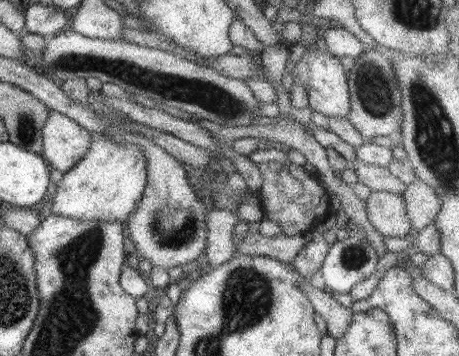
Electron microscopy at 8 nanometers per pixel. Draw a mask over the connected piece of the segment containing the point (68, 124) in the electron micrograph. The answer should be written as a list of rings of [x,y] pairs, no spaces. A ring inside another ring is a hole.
[[[49,109],[41,134],[42,159],[61,174],[72,169],[90,147],[89,132],[61,113]]]

